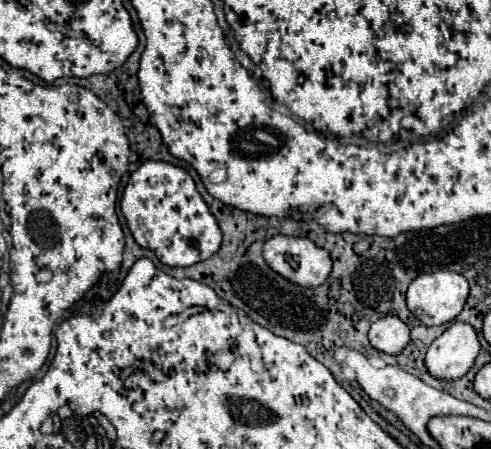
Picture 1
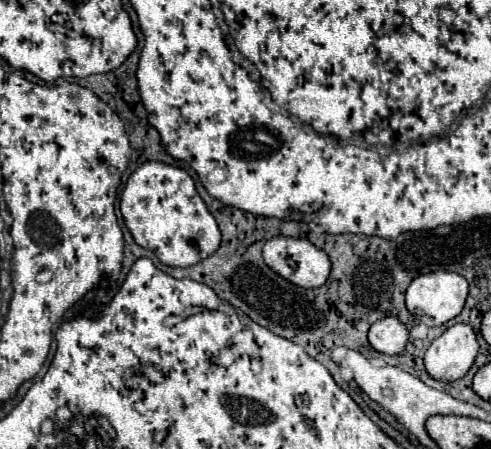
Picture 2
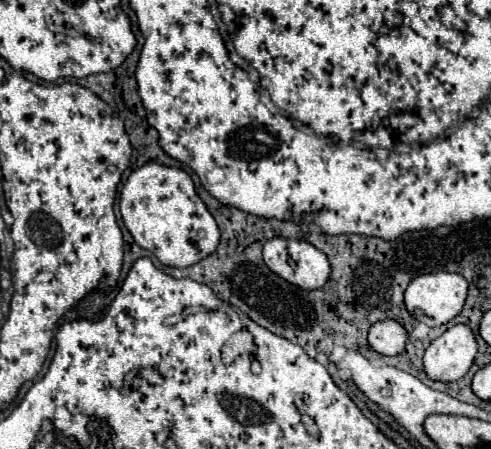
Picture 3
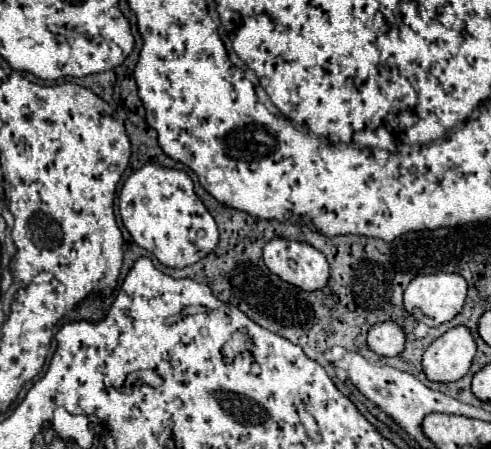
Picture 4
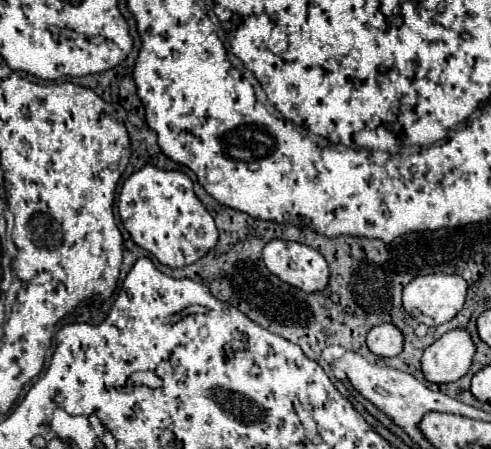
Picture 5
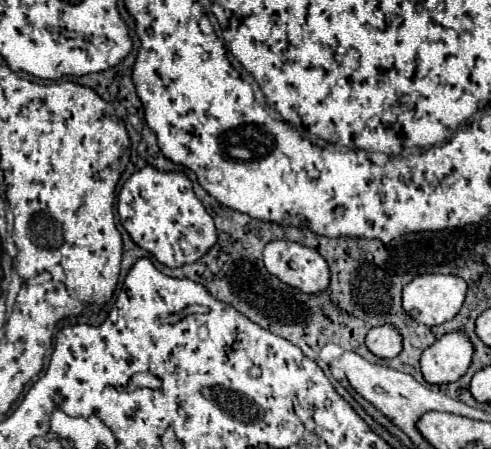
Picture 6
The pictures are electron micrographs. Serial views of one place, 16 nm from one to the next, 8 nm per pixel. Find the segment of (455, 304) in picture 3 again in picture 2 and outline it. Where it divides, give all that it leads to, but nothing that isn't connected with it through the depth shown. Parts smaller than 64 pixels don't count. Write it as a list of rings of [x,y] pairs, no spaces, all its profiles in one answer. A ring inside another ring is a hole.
[[[438,270],[432,274],[422,274],[410,282],[410,286],[406,290],[406,306],[422,324],[442,326],[462,312],[466,296],[468,296],[468,282],[464,276],[460,276],[456,272]]]

